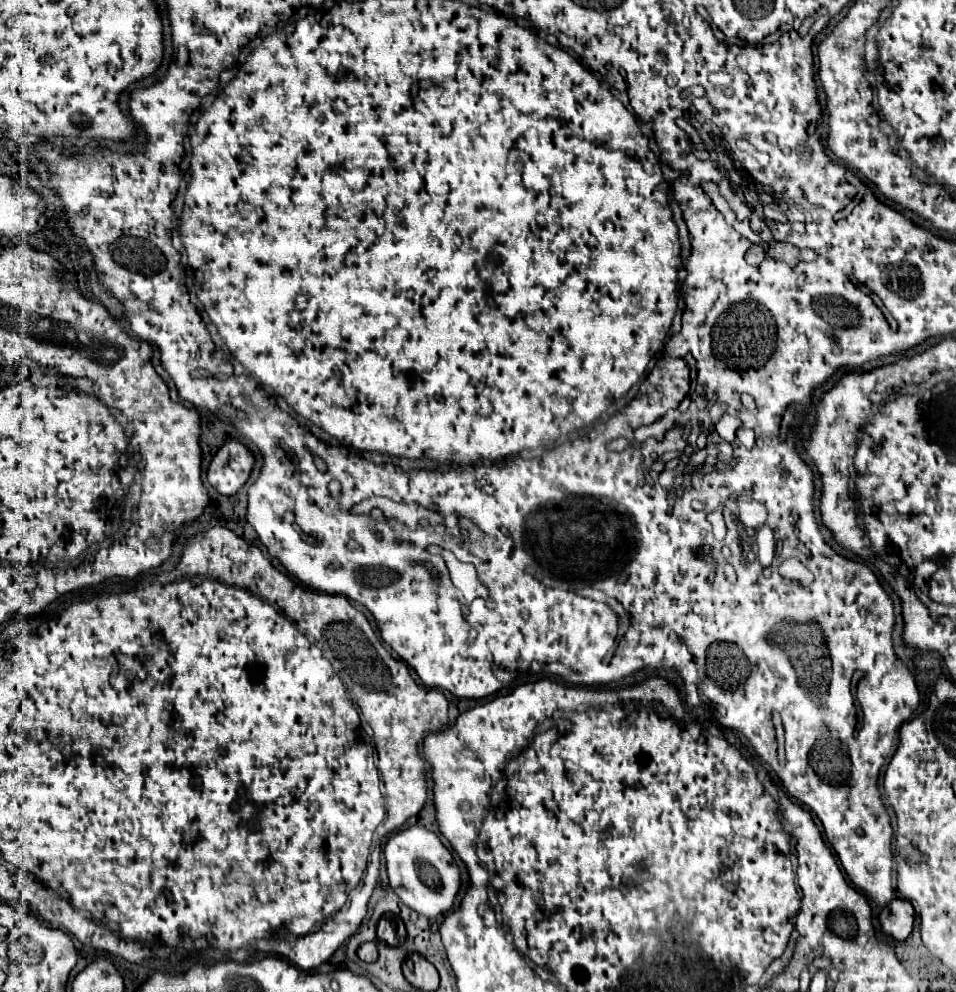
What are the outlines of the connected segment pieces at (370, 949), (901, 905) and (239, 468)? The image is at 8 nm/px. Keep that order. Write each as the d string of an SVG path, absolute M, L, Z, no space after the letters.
M366 942L358 948L358 958L364 960L364 962L376 962L378 958L378 948L374 942Z
M892 900L882 912L880 912L880 926L884 936L890 936L892 940L904 942L912 934L914 926L914 908L906 900Z
M228 440L212 458L206 478L208 484L216 488L222 496L232 496L248 480L252 466L254 458L248 448L236 440Z

